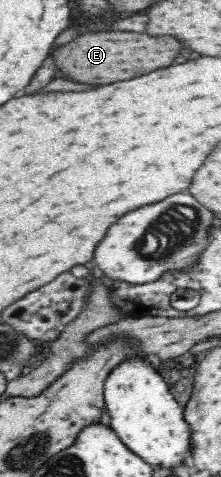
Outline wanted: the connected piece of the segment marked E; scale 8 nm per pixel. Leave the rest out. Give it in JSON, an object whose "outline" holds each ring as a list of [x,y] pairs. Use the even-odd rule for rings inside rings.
{"outline":[[[111,31],[111,33],[93,33],[93,35],[77,37],[73,43],[55,51],[55,61],[57,67],[75,81],[105,85],[105,83],[127,81],[157,69],[171,67],[181,53],[183,53],[183,43],[175,37],[151,37],[145,33]],[[145,45],[151,45],[149,55],[147,49],[143,49]]]}

